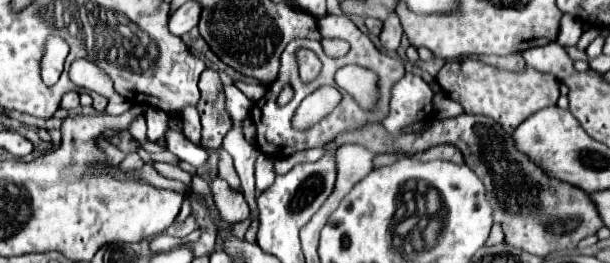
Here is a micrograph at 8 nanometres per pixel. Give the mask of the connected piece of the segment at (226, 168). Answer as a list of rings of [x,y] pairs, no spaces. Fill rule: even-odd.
[[[219,148],[217,150],[207,150],[209,155],[213,153],[218,153],[219,163],[218,163],[218,175],[227,181],[231,188],[233,187],[240,193],[243,193],[243,189],[240,184],[240,179],[235,171],[233,160],[231,156],[223,149]]]

